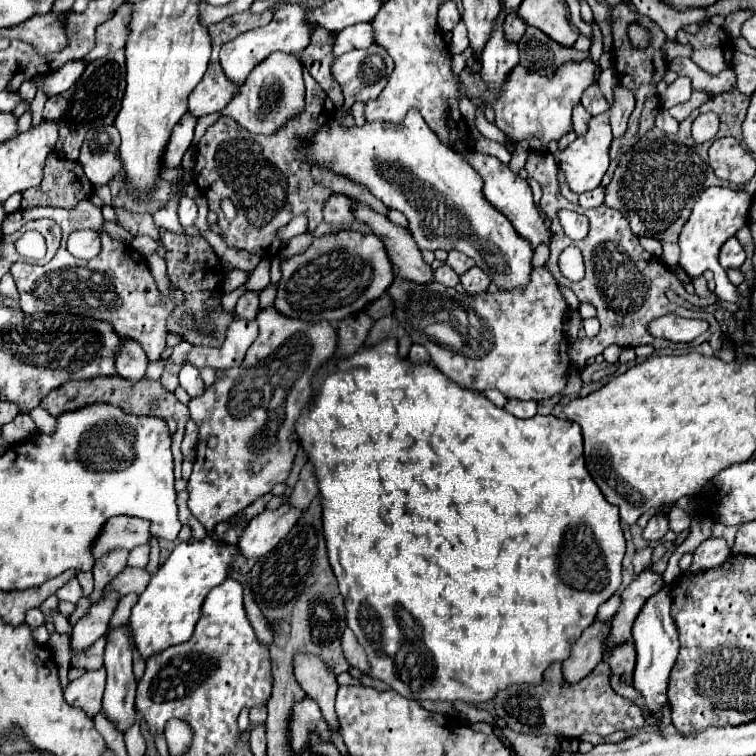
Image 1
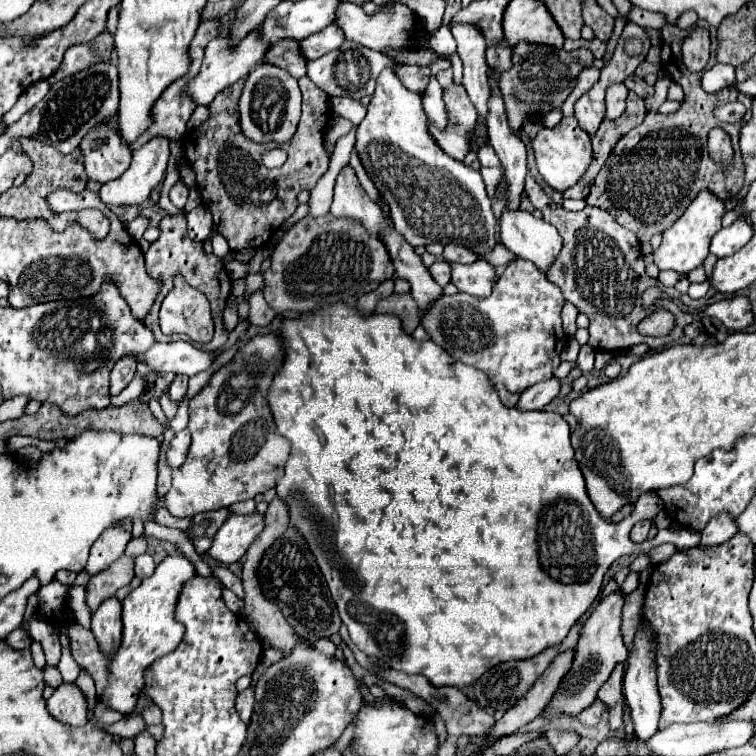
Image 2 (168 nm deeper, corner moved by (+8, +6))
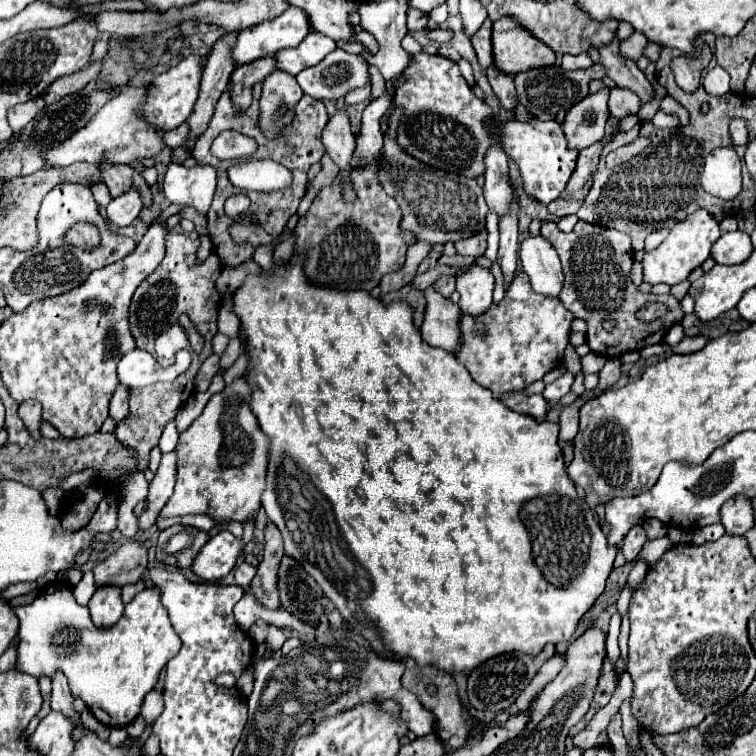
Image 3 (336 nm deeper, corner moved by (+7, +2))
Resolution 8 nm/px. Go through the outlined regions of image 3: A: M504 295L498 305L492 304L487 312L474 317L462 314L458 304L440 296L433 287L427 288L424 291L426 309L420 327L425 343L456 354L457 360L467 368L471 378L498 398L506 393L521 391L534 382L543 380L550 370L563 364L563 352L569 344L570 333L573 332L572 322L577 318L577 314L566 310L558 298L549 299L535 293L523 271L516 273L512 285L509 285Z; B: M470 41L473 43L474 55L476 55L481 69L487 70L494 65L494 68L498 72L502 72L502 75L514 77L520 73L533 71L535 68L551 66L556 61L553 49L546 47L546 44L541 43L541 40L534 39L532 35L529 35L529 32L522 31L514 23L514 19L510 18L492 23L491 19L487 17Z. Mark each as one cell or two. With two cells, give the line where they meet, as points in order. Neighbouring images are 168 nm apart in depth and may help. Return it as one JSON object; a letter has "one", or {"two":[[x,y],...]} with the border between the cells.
{"A":{"two":[[462,314],[459,320],[461,344],[459,350],[455,353]]},"B":{"two":[[492,23],[489,38],[492,43],[491,58],[493,64]]}}

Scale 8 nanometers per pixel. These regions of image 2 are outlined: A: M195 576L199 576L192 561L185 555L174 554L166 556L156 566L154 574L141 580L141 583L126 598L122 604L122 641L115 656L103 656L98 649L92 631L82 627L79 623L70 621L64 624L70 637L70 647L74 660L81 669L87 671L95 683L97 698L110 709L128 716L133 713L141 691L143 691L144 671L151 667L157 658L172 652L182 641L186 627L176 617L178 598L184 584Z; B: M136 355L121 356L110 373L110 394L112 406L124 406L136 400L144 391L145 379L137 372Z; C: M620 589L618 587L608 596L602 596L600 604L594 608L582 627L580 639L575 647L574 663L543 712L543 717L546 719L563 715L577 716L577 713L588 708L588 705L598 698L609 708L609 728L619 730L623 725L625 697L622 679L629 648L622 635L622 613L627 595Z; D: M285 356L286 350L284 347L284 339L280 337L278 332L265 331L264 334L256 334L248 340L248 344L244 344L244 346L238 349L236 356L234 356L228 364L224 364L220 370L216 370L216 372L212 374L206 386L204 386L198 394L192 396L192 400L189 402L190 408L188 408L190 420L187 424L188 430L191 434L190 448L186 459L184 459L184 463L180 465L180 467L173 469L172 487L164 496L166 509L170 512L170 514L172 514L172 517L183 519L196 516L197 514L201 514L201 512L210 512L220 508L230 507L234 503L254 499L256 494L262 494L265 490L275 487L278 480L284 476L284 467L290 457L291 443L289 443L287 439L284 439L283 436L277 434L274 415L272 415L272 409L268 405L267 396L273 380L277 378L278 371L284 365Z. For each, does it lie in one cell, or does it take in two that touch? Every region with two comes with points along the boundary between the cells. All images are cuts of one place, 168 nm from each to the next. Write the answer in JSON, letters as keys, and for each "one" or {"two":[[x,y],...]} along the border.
{"A":"one","B":{"two":[[136,371],[125,387],[117,394],[111,396]]},"C":{"two":[[624,663],[619,662],[611,670],[605,682],[597,690],[597,697]]},"D":"one"}

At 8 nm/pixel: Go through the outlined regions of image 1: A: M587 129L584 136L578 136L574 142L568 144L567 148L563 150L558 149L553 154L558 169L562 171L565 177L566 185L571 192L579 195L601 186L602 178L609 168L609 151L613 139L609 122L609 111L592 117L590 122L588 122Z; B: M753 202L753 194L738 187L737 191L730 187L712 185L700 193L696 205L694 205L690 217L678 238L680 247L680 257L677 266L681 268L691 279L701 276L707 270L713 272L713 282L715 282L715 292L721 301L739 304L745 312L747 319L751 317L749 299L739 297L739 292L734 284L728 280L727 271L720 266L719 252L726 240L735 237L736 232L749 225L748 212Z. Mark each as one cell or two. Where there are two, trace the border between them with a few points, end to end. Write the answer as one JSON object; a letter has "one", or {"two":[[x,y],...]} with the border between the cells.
{"A":"one","B":"one"}

